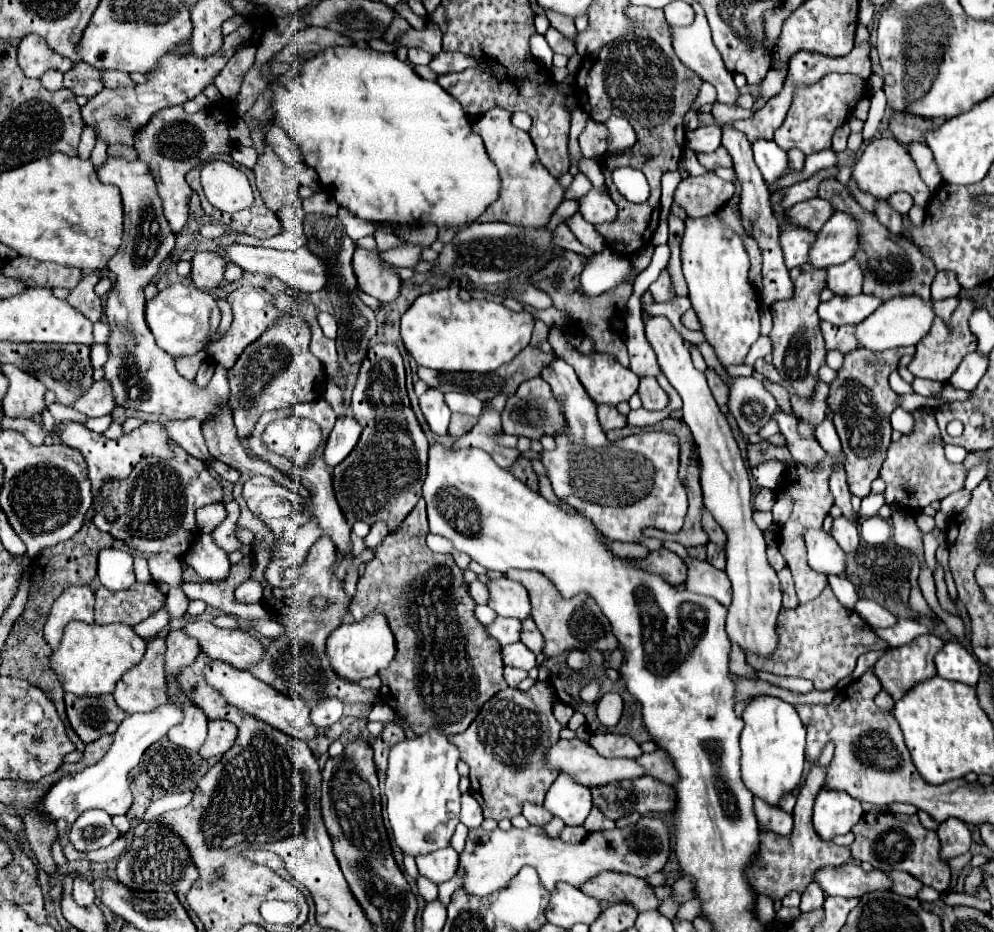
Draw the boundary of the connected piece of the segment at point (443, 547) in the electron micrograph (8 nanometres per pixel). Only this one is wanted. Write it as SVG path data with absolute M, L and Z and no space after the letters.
M430 534L426 540L428 540L428 546L437 553L451 553L454 549L452 542L446 540L446 538L442 536L434 536L434 534Z

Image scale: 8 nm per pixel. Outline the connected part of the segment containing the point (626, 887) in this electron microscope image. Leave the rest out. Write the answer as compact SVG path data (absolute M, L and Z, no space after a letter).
M604 872L598 874L592 882L580 886L580 890L600 902L608 902L608 904L628 902L638 912L658 910L660 906L660 900L654 896L652 886L644 878L636 878L628 874Z

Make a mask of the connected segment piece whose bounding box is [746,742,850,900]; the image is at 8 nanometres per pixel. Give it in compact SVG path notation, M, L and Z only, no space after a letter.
M828 742L824 746L824 752L820 754L818 762L812 764L806 780L804 780L804 786L800 788L800 792L796 796L798 802L794 806L794 828L792 828L790 836L778 836L770 830L760 830L760 848L756 854L756 862L752 866L748 866L746 876L756 892L766 894L772 900L782 900L792 890L804 892L806 886L814 880L814 874L818 870L822 870L824 866L840 866L840 864L848 862L848 858L850 858L848 846L836 846L834 842L824 842L822 838L818 838L818 834L812 826L814 798L824 784L824 774L826 774L824 768L832 760L832 754L834 754L834 744Z

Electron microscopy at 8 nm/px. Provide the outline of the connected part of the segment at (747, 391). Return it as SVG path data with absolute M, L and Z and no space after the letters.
M734 378L730 386L728 410L738 422L744 436L756 436L778 408L772 394L768 394L756 378Z

